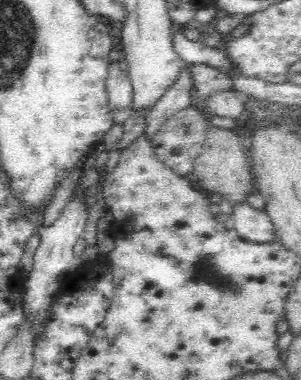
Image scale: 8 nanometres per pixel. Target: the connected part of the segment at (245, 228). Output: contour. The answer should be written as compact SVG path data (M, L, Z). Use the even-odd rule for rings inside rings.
M241 202L233 205L231 218L239 236L249 242L269 244L279 240L275 235L273 221L265 210L257 210L246 202Z

